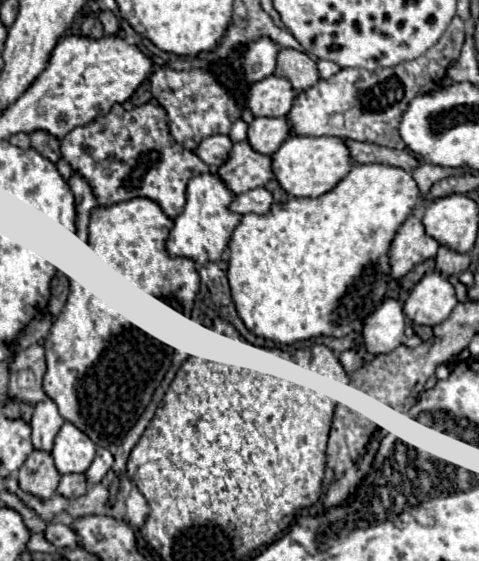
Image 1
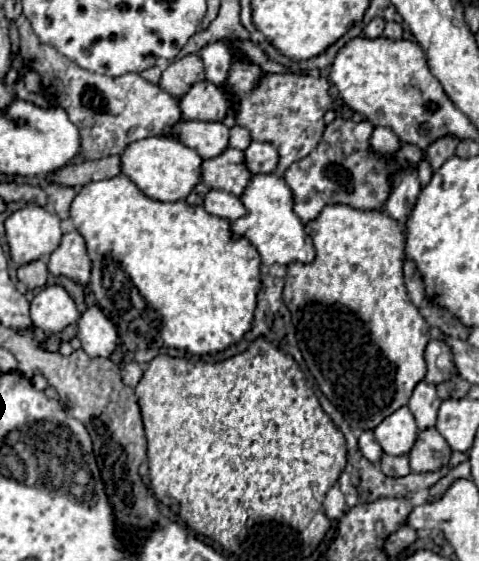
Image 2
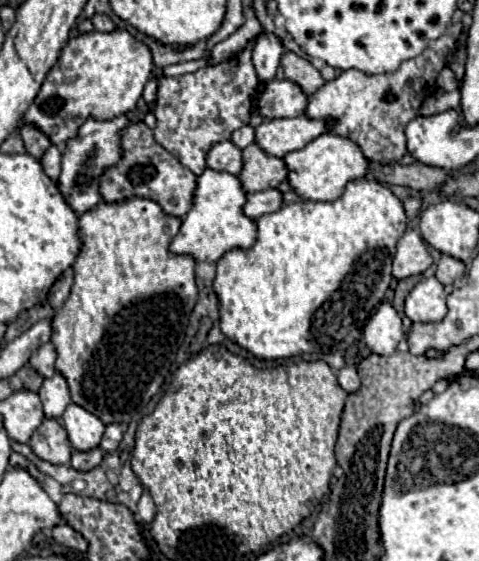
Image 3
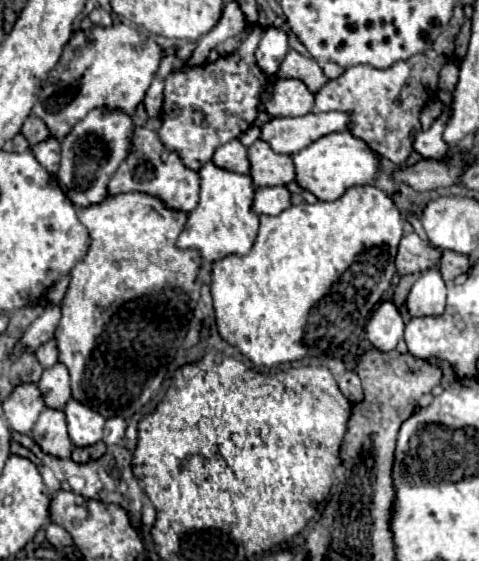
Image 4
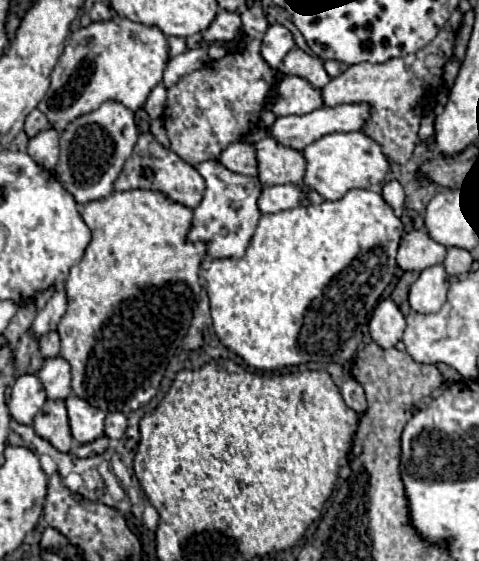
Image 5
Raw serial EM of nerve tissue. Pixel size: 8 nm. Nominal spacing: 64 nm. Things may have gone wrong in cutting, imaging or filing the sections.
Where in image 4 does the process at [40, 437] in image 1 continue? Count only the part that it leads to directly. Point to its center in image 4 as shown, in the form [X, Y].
[56, 388]

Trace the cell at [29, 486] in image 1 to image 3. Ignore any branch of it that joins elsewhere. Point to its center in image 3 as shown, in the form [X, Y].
[50, 442]

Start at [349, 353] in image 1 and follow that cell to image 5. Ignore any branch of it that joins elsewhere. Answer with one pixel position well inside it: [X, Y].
[354, 395]

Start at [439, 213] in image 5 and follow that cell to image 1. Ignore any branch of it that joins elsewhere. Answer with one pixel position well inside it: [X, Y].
[452, 220]

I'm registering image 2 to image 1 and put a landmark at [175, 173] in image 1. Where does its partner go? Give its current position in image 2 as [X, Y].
[309, 183]

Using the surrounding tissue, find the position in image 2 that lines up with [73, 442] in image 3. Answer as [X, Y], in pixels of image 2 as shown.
[405, 442]

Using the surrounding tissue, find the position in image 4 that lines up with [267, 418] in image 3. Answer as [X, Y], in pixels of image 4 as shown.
[267, 418]

